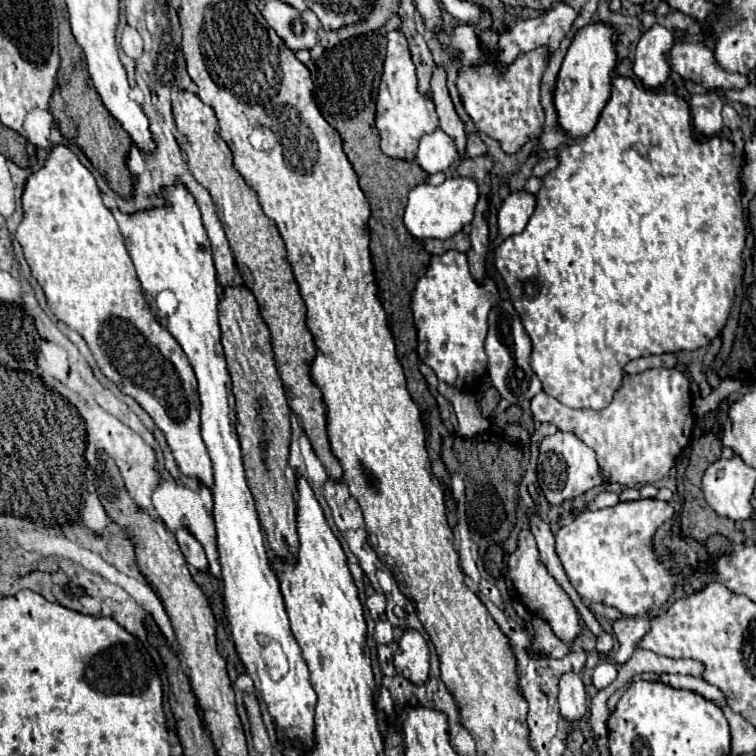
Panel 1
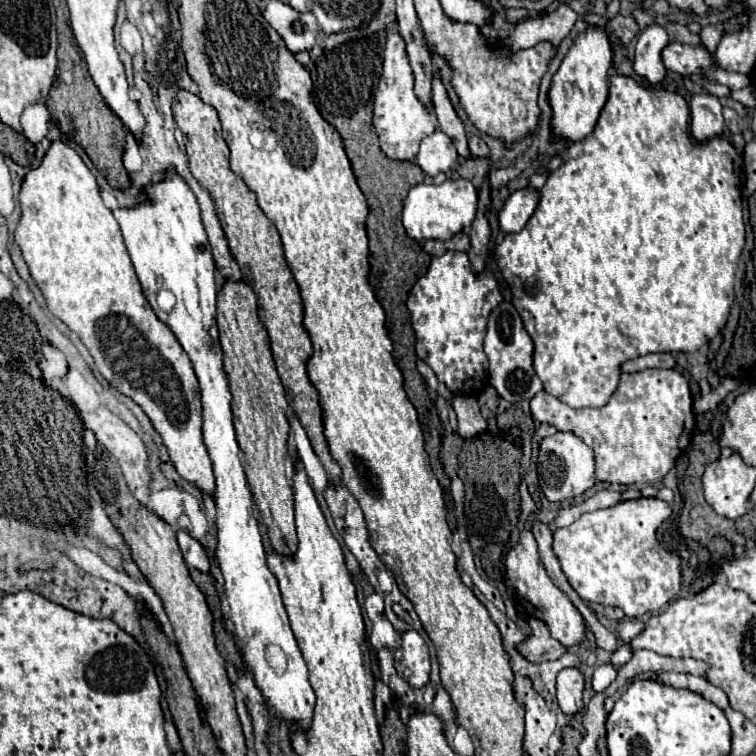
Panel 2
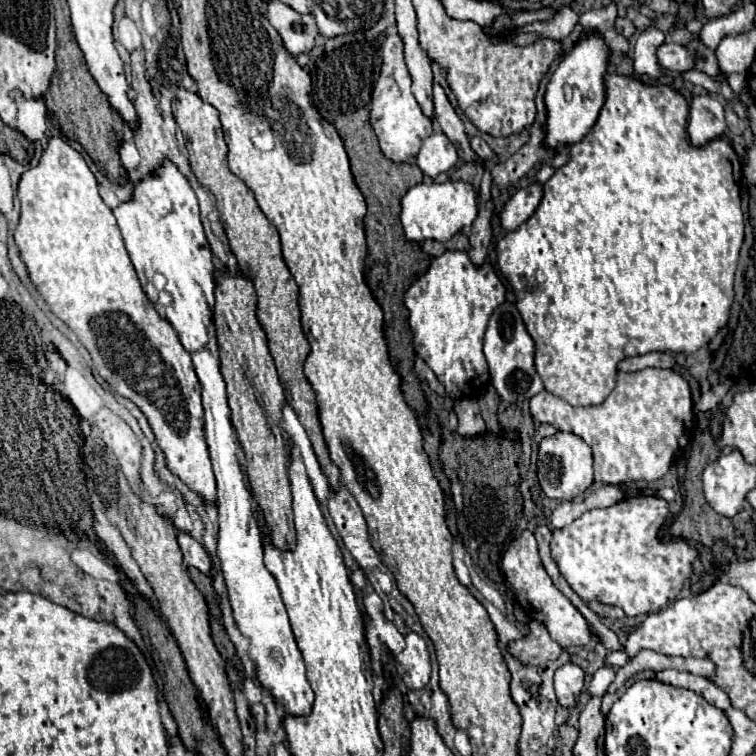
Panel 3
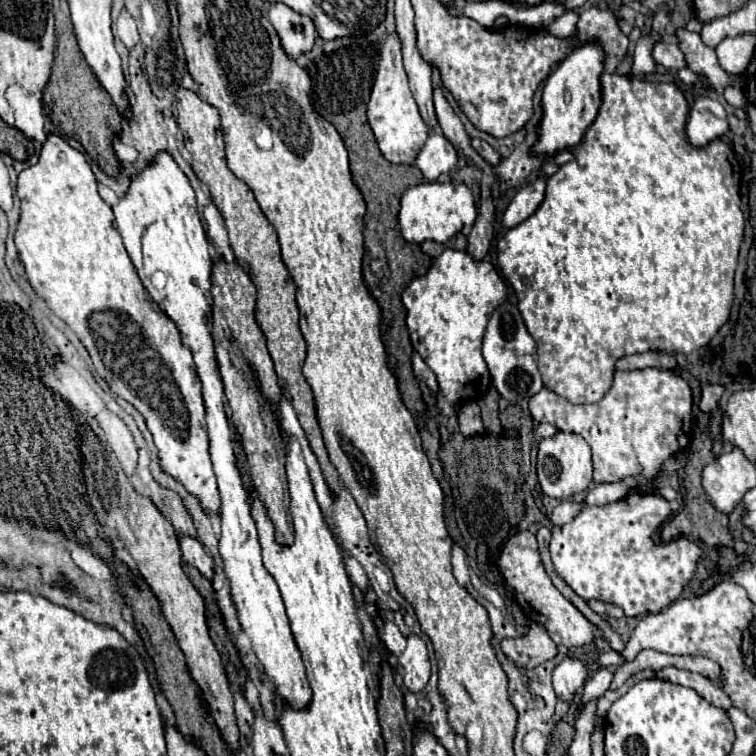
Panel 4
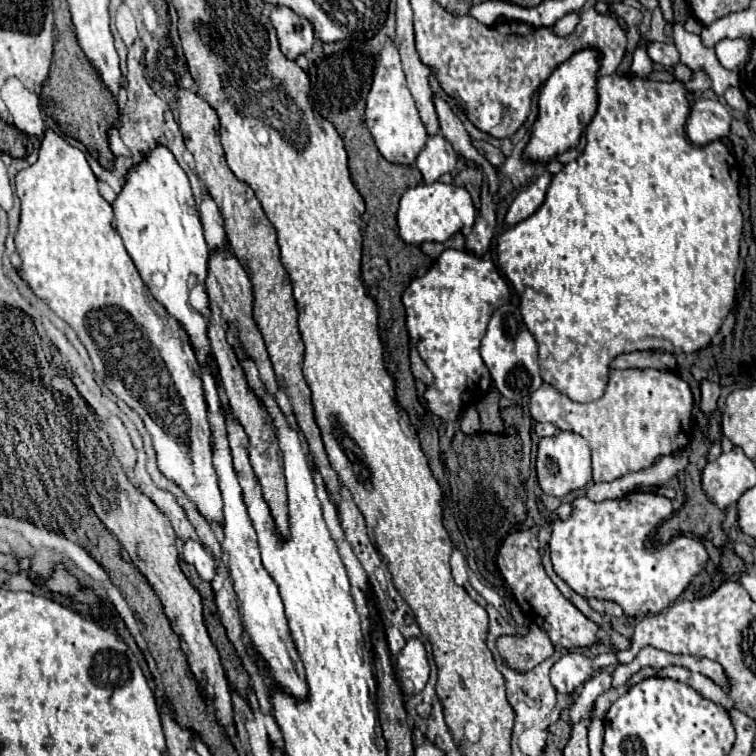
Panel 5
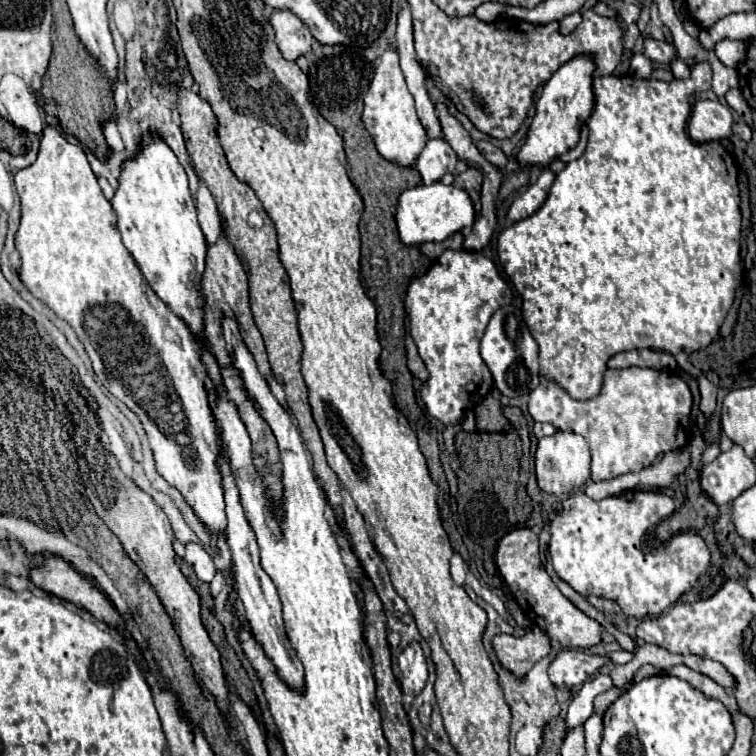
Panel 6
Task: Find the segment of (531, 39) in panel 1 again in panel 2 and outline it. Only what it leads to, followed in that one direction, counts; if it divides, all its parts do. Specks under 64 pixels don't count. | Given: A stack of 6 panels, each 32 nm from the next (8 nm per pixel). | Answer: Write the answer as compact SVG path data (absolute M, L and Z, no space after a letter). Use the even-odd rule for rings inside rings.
M560 4L554 12L550 12L544 18L534 18L534 20L516 24L512 34L502 38L502 44L506 44L510 50L532 48L542 40L550 40L554 46L558 46L562 38L570 34L576 20L578 20L578 14L570 6Z

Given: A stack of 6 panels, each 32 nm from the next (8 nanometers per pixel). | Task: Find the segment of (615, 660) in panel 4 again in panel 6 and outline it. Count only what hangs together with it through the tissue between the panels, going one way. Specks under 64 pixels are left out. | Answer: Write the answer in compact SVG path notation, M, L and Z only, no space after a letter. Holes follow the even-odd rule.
M560 650L548 668L548 676L552 684L570 690L592 678L606 662L606 656L586 654L582 650Z

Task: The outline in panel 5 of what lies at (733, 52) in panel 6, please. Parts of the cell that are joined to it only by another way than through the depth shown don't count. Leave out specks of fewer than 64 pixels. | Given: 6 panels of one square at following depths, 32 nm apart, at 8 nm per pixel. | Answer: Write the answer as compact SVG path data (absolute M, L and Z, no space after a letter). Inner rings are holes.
M726 38L716 44L716 56L724 68L738 72L744 68L744 64L748 60L750 48L752 48L750 38L736 38L736 40Z

